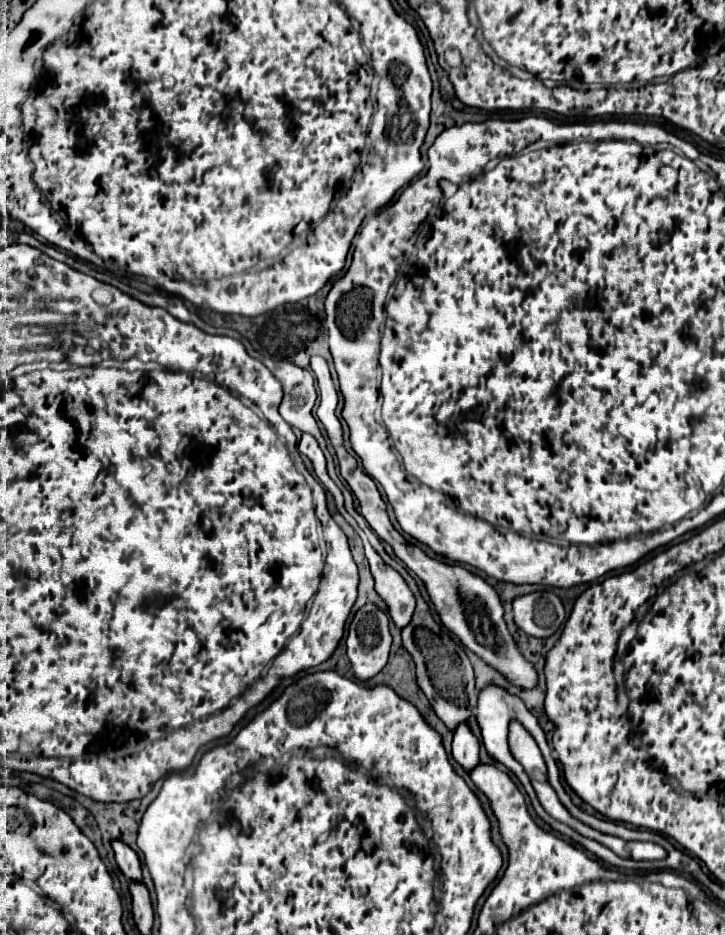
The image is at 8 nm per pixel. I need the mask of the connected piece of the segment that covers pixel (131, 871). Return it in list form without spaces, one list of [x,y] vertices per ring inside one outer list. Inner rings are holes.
[[[120,841],[112,843],[114,853],[116,853],[116,863],[120,867],[120,871],[134,883],[142,883],[142,869],[140,869],[140,859],[138,855],[128,847],[122,845]]]

